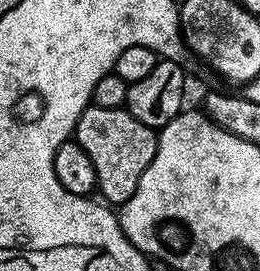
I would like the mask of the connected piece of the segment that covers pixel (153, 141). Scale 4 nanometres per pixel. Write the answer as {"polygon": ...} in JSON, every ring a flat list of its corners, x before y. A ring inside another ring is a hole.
{"polygon":[[88,106,81,114,73,139,79,143,81,150,85,150,85,154,89,154,93,170,97,170,98,195,111,206,122,206,129,198,133,198,133,190,137,190,141,174,145,174,149,162,153,162,159,141,156,129,137,122,137,118,133,118,126,107,94,106]]}

